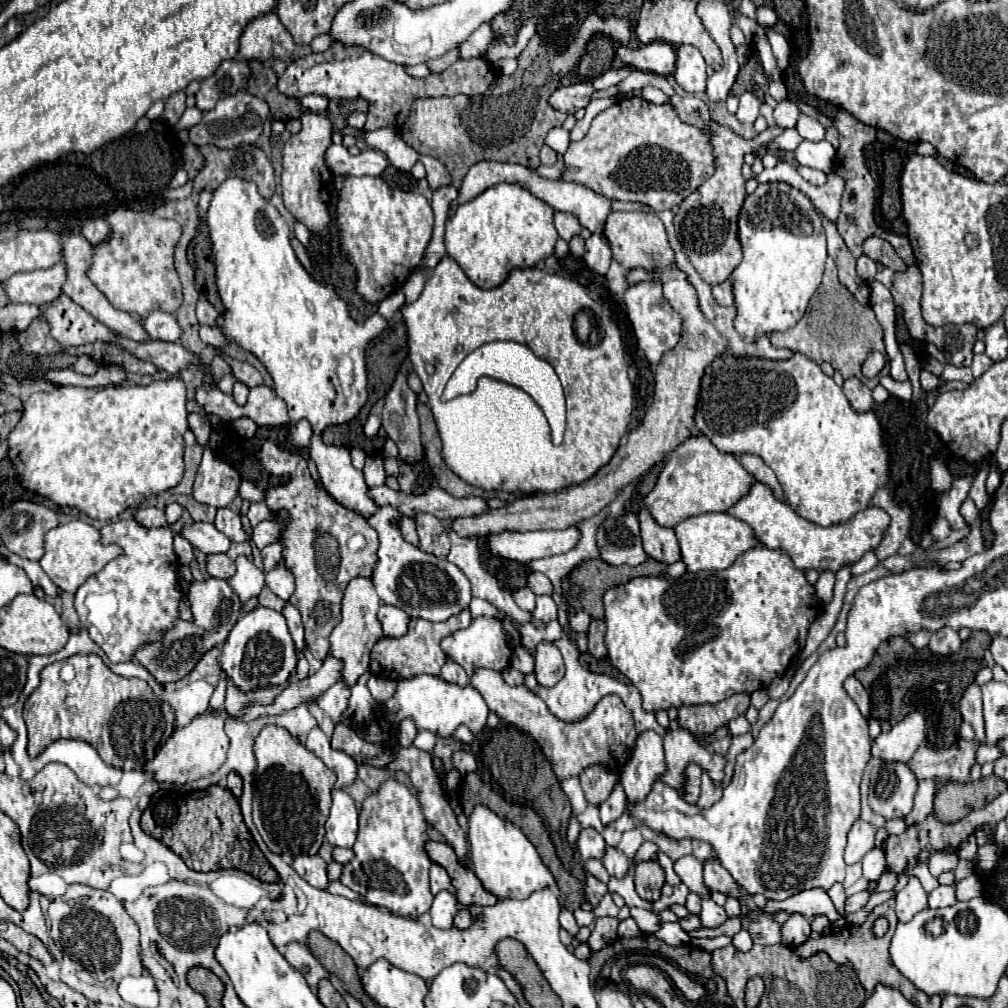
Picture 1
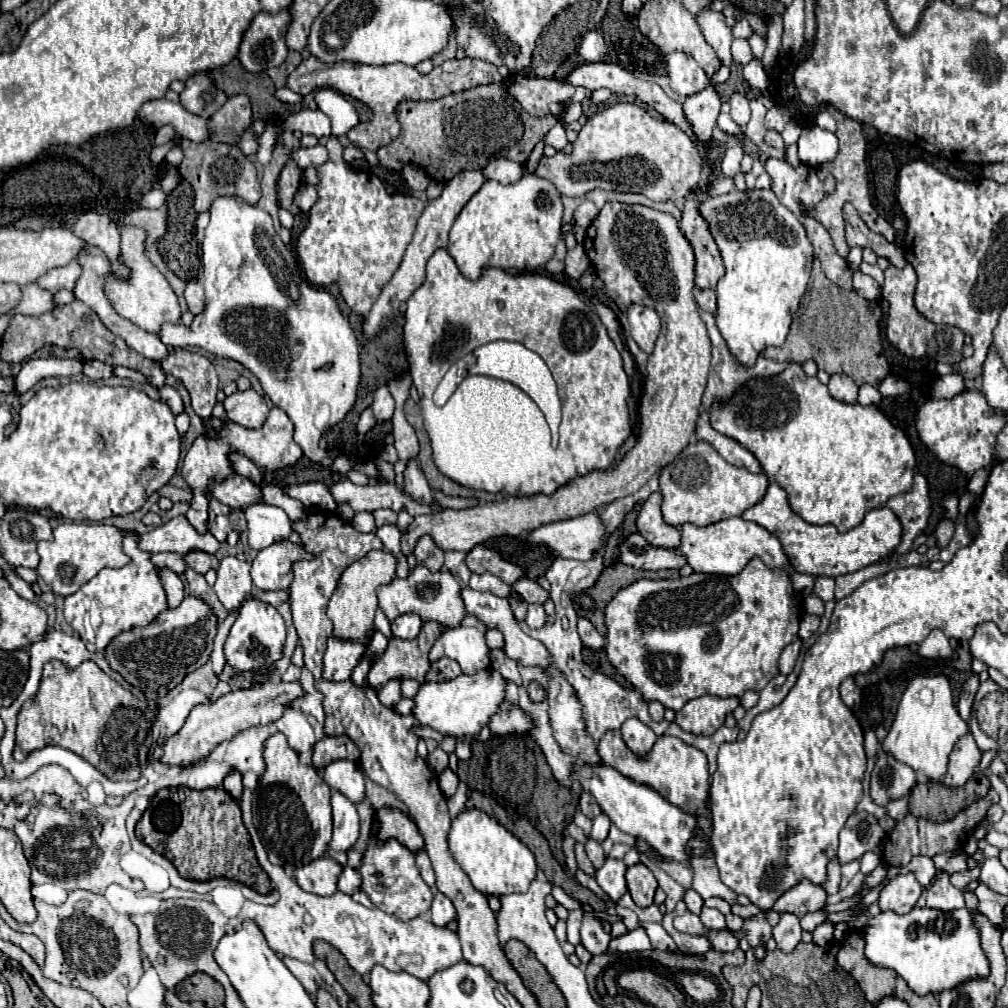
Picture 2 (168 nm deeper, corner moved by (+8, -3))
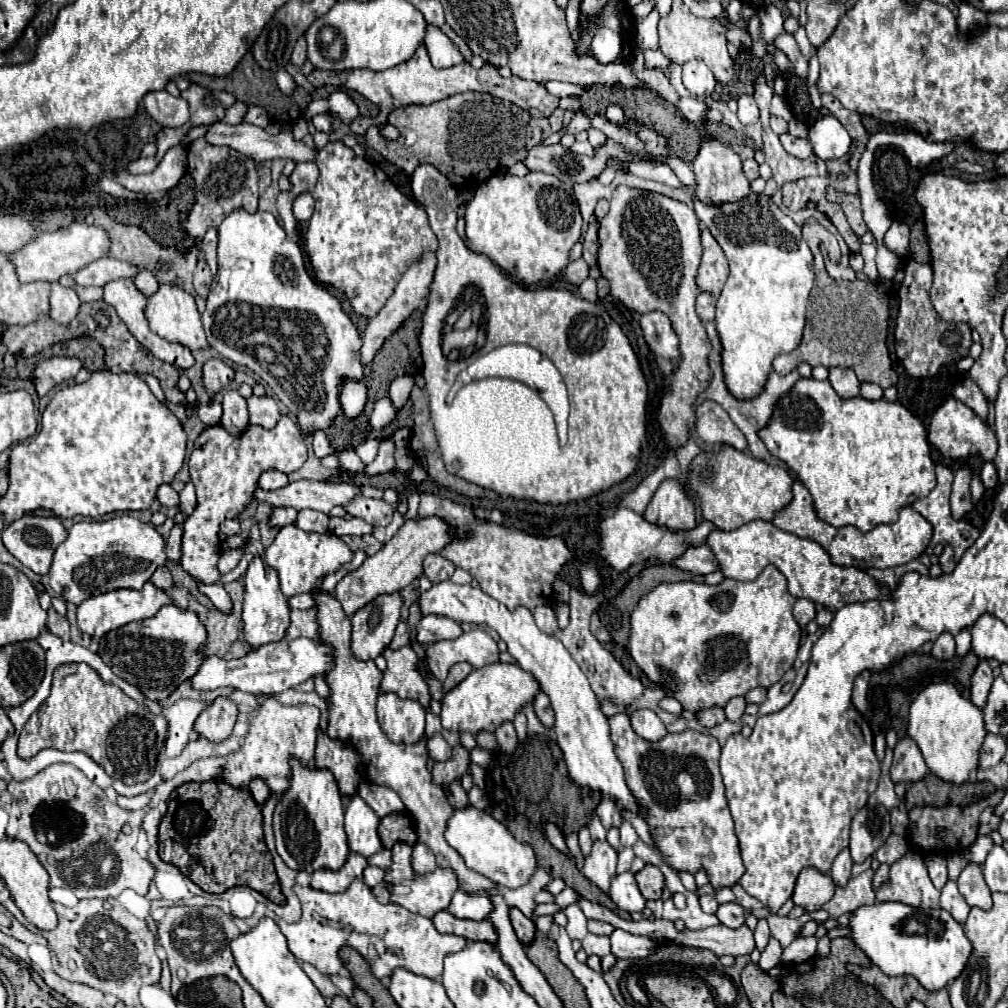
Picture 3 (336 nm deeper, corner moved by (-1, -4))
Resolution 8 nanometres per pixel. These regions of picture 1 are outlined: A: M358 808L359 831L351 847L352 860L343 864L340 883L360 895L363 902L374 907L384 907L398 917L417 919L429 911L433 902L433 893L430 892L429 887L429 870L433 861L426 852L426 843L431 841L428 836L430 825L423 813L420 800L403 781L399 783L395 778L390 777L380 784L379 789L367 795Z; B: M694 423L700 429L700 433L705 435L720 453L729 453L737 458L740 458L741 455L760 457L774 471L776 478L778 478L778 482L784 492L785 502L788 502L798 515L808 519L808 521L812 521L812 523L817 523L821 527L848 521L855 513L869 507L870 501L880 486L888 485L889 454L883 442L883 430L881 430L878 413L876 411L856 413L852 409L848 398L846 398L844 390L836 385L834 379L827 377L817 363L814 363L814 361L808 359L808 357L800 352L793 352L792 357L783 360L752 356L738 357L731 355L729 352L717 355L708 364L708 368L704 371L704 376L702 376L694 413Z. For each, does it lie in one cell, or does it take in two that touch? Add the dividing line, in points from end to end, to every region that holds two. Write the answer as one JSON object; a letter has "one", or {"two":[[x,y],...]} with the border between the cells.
{"A":"one","B":"one"}

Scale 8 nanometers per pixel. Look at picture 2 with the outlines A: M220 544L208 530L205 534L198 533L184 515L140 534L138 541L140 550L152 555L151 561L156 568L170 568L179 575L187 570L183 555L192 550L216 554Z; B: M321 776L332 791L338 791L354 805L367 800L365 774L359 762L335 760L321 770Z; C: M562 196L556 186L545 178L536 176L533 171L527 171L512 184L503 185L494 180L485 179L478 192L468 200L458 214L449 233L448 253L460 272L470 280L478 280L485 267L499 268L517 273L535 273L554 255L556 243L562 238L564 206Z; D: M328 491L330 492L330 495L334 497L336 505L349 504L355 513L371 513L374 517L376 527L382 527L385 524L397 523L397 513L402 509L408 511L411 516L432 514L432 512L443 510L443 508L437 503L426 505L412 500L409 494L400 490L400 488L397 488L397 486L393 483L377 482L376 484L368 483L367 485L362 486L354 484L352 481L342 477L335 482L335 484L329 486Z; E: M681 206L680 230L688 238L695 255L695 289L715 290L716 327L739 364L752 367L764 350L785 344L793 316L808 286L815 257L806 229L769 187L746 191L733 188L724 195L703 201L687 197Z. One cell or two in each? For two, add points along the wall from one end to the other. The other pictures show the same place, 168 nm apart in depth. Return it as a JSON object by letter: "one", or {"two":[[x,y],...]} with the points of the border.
{"A":{"two":[[152,555],[161,551],[173,551],[182,555]]},"B":"one","C":"one","D":{"two":[[397,512],[388,507],[380,507],[371,513]]},"E":{"two":[[700,201],[699,213],[719,249],[724,268],[715,289]]}}

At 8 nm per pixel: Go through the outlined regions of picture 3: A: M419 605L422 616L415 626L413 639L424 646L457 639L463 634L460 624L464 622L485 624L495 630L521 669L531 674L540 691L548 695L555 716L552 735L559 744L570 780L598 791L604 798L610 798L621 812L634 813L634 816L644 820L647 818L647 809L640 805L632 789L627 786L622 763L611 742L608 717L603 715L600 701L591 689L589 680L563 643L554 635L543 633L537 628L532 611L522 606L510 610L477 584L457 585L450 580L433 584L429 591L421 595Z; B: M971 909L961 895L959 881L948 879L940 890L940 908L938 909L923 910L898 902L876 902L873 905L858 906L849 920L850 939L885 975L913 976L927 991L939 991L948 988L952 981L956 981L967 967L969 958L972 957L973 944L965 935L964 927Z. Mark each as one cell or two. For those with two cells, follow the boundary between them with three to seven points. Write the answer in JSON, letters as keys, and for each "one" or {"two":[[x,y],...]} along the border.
{"A":{"two":[[422,616],[430,613],[441,614],[460,623]]},"B":{"two":[[939,908],[943,908],[956,920],[964,923]]}}

